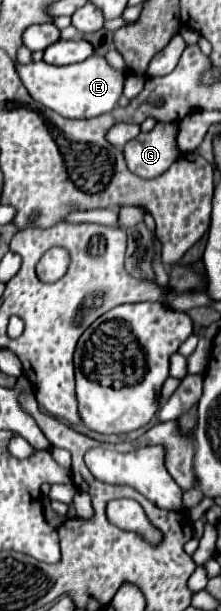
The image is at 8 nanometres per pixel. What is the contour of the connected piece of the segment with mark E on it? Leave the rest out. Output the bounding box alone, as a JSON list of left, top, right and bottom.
[16,54,130,118]

